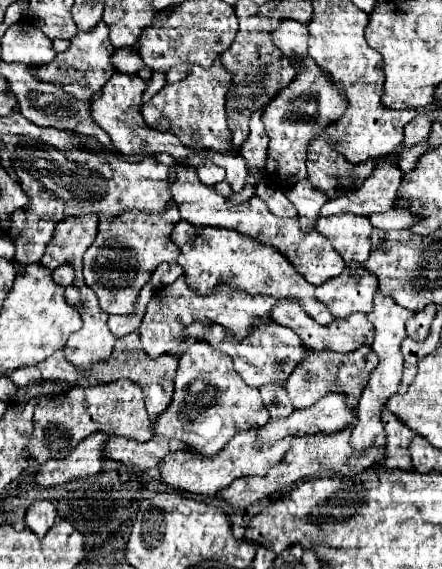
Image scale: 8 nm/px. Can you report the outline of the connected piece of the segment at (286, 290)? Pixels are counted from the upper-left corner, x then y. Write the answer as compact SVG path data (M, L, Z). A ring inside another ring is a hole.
M178 221L174 225L170 239L180 249L176 263L182 267L190 289L196 289L196 293L206 295L212 293L220 283L228 283L230 289L242 293L264 295L274 299L296 299L316 323L322 323L322 319L334 319L326 305L314 297L316 287L310 285L302 275L298 275L290 261L286 261L286 257L280 255L276 249L258 245L250 241L250 237L244 237L236 231L200 229L186 221Z

